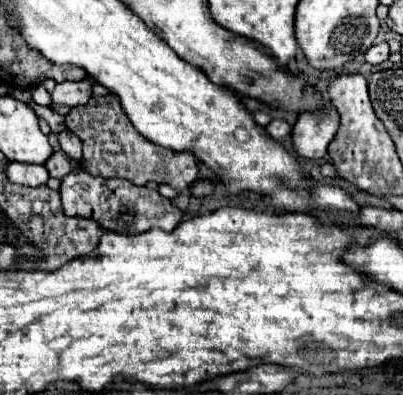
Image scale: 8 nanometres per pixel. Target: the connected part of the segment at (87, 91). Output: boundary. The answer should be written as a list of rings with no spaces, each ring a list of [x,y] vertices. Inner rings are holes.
[[[89,77],[81,81],[63,81],[53,89],[51,97],[53,97],[53,103],[63,103],[69,107],[85,105],[91,99],[91,87],[93,87],[93,81]]]

